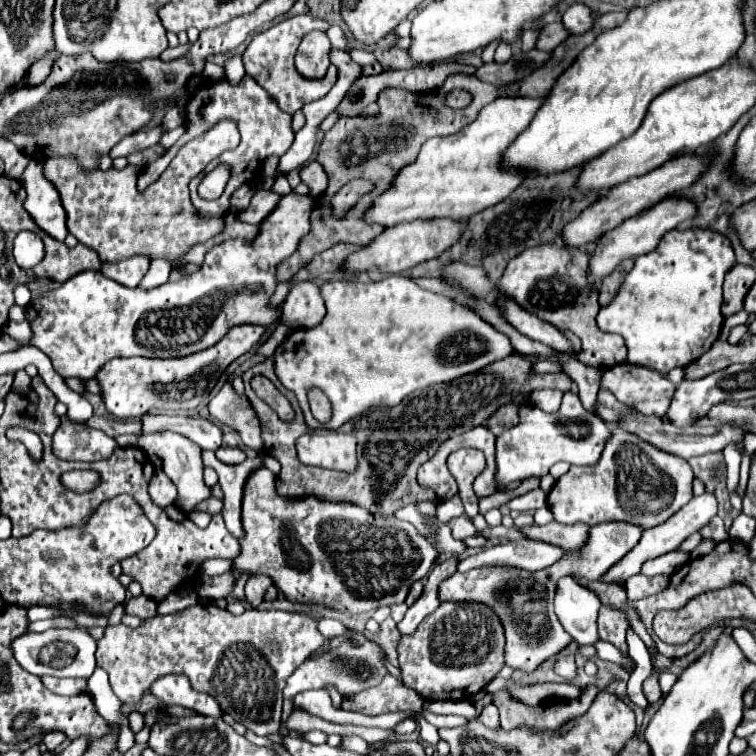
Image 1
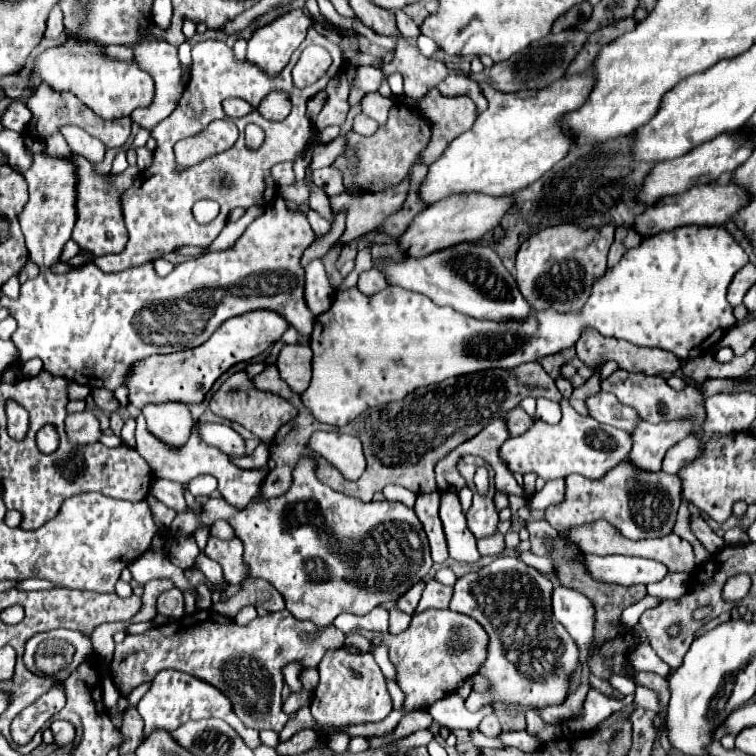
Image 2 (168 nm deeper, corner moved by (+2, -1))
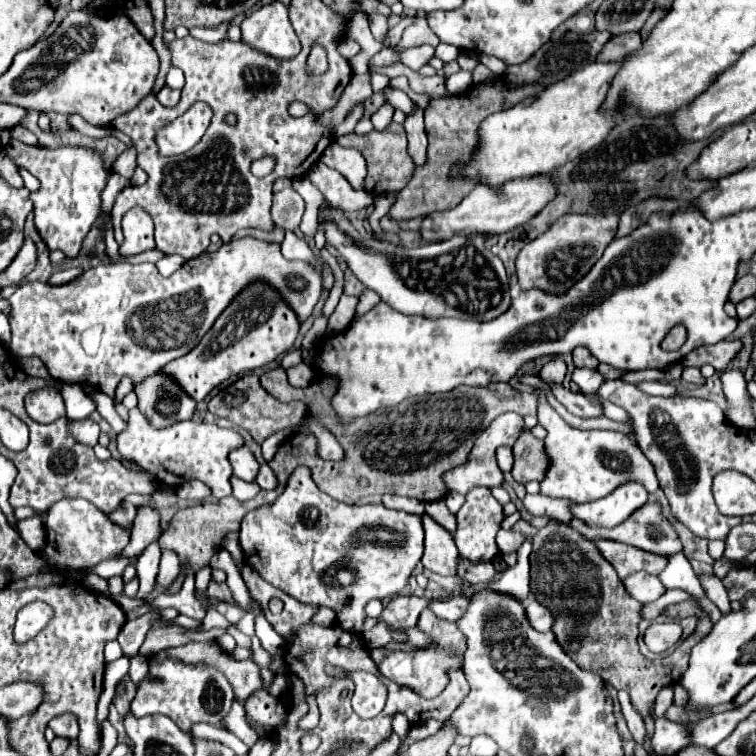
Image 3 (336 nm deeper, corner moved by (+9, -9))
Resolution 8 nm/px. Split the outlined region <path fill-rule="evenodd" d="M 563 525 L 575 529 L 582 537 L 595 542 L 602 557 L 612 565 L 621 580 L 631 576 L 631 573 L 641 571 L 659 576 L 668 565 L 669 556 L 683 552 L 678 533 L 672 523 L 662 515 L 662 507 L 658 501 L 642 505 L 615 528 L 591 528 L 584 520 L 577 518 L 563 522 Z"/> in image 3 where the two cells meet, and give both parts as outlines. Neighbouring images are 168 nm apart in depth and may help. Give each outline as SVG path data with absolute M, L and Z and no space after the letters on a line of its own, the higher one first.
M658 501L647 502L642 507L631 513L622 523L615 528L591 528L584 520L573 518L563 522L563 525L575 529L582 537L592 542L599 539L607 539L624 543L625 545L637 547L645 552L656 553L659 556L672 556L683 552L683 546L676 529L668 519L662 515L662 507Z
M599 539L595 545L599 548L602 557L616 570L621 580L631 576L631 573L641 571L659 576L669 563L669 556L645 552L617 541Z

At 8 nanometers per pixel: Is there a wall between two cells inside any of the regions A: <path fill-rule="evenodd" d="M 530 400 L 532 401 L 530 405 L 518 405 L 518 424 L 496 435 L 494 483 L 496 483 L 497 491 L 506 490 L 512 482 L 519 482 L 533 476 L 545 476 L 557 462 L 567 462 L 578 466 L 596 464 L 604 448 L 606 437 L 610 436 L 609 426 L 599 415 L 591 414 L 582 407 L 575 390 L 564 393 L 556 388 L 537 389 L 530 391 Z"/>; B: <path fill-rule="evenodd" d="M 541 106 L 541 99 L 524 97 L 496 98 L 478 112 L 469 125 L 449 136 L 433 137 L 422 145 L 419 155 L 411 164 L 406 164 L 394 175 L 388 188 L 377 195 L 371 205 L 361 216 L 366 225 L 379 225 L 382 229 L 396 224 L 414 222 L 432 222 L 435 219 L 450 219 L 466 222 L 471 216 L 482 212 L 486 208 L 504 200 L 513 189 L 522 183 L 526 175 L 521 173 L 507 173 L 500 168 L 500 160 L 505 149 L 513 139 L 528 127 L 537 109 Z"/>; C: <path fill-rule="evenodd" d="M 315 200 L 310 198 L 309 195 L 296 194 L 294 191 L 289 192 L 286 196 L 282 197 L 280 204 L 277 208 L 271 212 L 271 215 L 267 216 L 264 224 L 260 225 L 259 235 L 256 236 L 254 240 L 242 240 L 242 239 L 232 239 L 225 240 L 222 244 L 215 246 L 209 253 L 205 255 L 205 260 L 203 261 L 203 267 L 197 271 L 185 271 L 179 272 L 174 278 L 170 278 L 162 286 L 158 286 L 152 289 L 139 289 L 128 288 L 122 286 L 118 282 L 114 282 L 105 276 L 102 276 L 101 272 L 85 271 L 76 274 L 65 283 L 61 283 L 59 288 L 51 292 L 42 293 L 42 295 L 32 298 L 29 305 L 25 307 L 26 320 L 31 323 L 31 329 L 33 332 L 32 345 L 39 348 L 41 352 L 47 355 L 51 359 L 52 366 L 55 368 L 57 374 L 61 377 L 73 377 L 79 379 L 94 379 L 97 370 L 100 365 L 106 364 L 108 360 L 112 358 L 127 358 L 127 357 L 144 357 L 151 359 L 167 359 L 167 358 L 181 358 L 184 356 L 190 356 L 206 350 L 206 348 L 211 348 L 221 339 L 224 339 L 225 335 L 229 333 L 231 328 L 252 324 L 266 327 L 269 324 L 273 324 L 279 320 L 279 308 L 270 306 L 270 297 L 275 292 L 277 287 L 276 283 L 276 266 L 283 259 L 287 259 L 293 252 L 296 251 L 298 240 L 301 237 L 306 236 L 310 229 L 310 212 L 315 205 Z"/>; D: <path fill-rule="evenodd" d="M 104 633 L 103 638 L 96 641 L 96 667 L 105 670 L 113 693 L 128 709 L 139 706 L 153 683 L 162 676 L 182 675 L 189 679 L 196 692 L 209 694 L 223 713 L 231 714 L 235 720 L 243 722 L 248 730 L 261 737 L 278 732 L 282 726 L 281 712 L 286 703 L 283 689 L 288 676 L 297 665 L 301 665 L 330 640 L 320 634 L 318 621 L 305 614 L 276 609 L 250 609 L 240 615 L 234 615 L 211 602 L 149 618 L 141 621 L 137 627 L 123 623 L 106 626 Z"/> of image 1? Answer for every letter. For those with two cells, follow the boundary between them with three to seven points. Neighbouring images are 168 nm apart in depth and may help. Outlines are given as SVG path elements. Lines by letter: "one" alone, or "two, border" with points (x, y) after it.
A: two, border (564, 393), (555, 411), (543, 411), (536, 405), (531, 404)
B: one
C: one
D: one

